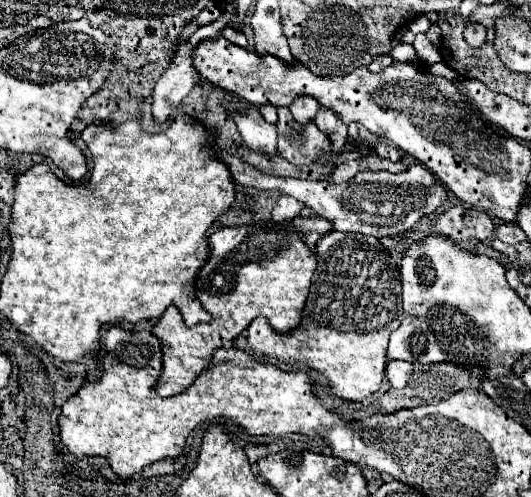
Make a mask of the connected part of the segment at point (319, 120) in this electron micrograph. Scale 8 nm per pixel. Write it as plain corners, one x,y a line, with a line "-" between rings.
320,106
314,118
314,124
330,136
330,142
334,144
334,152
342,152
342,144
346,144
348,130
346,130
346,124
334,114
334,110

